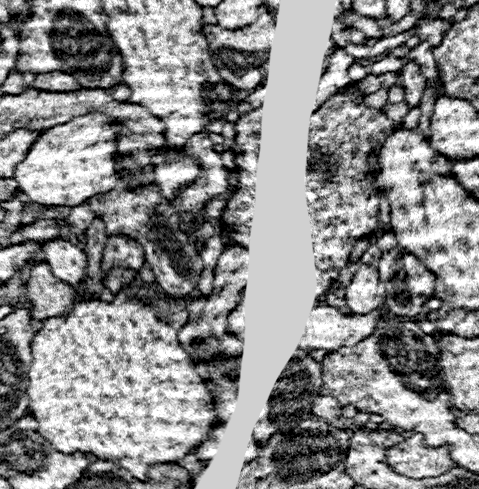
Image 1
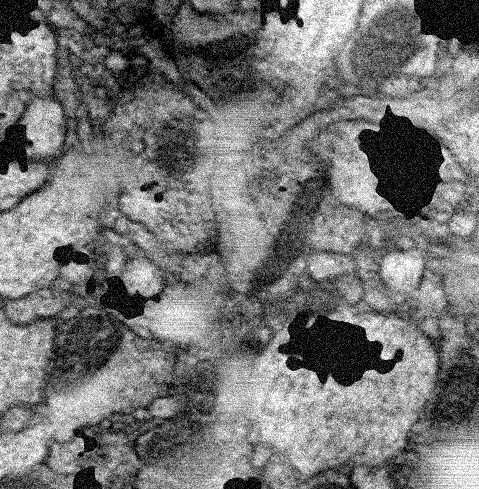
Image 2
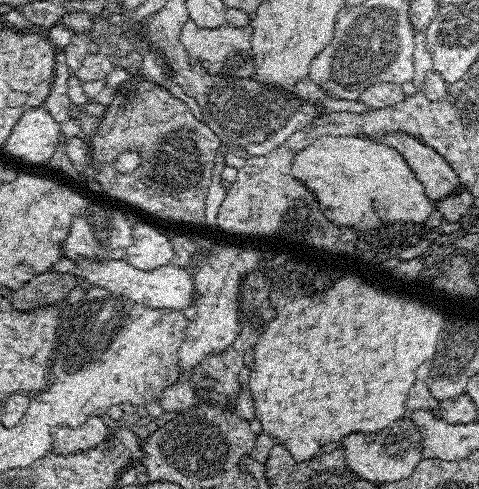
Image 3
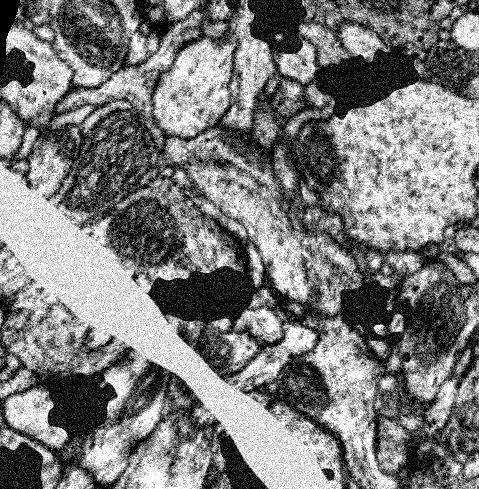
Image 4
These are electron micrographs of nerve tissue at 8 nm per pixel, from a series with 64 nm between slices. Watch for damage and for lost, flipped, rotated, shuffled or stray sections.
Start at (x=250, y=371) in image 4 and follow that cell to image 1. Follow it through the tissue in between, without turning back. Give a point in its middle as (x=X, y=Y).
(x=323, y=328)

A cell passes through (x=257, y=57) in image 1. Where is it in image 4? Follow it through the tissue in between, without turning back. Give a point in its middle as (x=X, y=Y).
(x=52, y=161)

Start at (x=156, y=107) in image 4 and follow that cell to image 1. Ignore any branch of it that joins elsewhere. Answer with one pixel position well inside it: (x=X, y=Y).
(x=73, y=161)

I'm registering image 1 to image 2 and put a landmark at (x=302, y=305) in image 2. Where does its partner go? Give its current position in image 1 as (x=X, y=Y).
(x=153, y=297)

